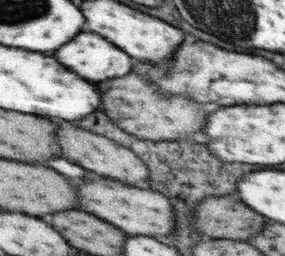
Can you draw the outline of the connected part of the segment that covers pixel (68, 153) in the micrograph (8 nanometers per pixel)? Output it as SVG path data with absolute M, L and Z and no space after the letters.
M60 128L58 132L58 142L62 142L62 152L66 158L70 158L72 162L80 164L82 168L88 168L88 170L94 170L102 176L110 176L110 178L116 178L116 180L126 180L126 184L132 184L135 186L136 182L142 182L145 180L149 182L150 168L135 152L132 152L130 148L122 146L122 144L116 144L114 140L106 138L106 136L100 136L100 134L94 134L94 132L88 132L88 130L78 130L78 128Z

